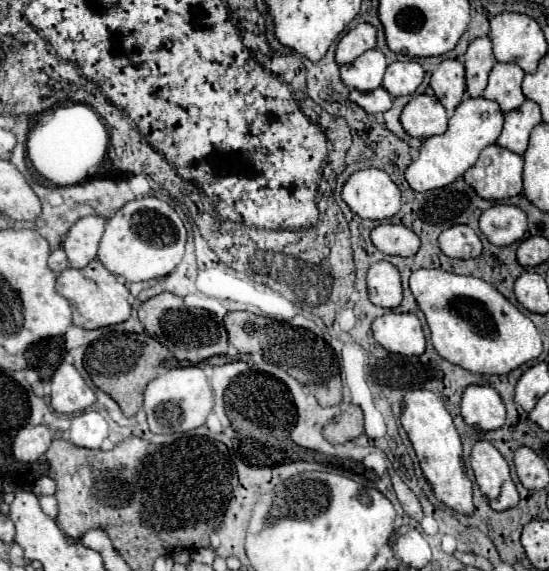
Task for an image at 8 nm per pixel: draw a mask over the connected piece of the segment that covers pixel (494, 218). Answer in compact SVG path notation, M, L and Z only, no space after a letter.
M493 205L481 213L479 227L493 245L511 245L523 239L527 231L527 215L517 205Z

